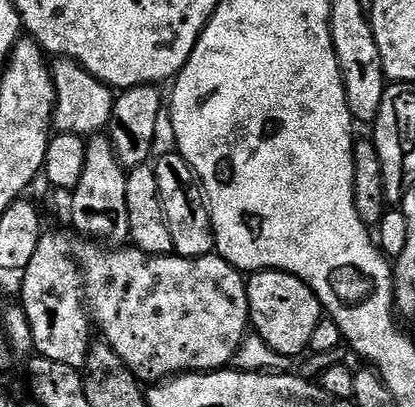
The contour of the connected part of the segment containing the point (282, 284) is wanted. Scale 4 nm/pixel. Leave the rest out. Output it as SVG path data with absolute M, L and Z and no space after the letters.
M262 269L253 272L247 278L248 282L248 316L251 328L255 336L261 337L274 351L278 351L286 359L292 359L299 353L309 352L308 344L314 336L314 327L318 327L322 310L319 299L314 295L314 291L306 283L302 283L300 277L292 273L284 273L281 269Z

